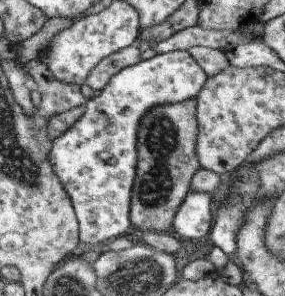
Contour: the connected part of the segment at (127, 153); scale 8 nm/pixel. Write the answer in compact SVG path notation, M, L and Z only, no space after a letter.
M172 50L171 52L164 52L163 54L157 54L156 56L145 59L137 64L125 67L120 71L117 71L109 80L108 83L101 89L101 93L98 96L93 96L84 105L84 111L76 121L69 125L56 139L51 141L50 149L47 153L48 163L51 165L54 177L58 179L60 185L64 188L65 195L68 196L70 203L72 204L74 215L77 219L78 224L78 239L80 246L90 247L96 245L96 243L102 243L110 237L118 237L122 235L131 234L129 227L129 195L131 192L132 182L135 176L136 164L137 164L137 131L138 125L141 122L141 118L148 111L155 107L164 104L176 104L183 102L184 100L194 100L198 95L199 89L204 85L205 73L202 72L200 65L196 63L193 56L186 50Z

